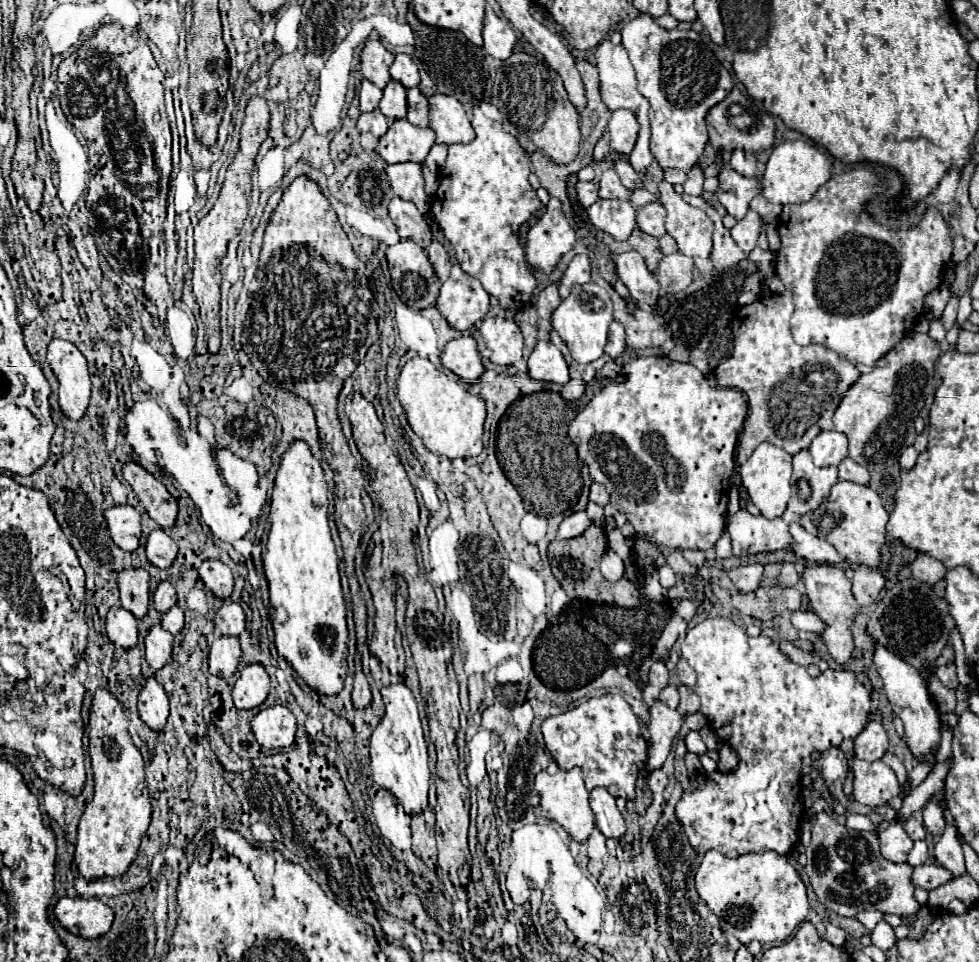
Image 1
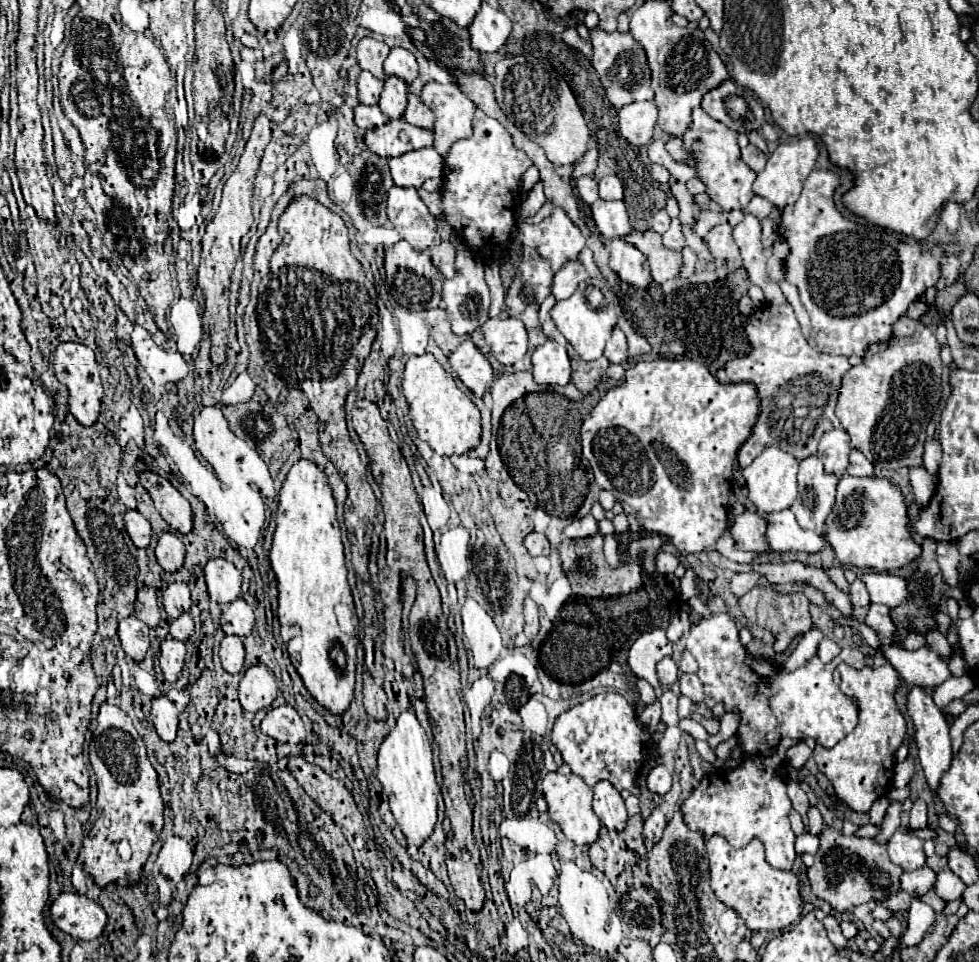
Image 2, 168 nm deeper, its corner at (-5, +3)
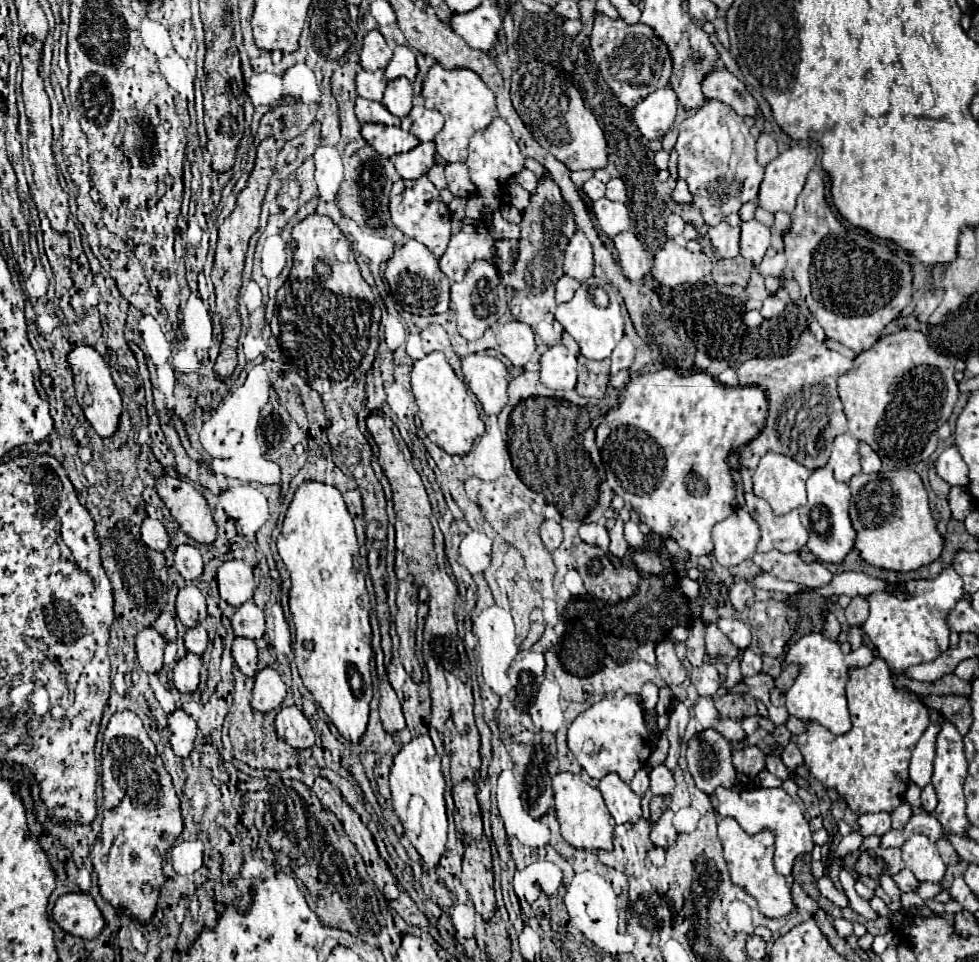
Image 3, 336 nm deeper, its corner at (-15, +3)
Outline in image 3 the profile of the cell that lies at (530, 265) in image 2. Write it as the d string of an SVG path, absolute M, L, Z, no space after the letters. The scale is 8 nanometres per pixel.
M545 178L539 182L537 190L531 196L531 204L523 212L521 220L521 238L519 238L519 256L515 262L515 272L503 276L503 284L513 288L513 298L509 302L511 314L515 320L525 322L535 332L535 342L543 346L555 346L561 342L563 326L555 320L555 282L563 276L563 240L575 232L575 222L571 210L561 198L559 186Z

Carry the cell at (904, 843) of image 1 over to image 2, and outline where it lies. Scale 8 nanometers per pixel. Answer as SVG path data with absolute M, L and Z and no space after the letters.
M899 828L893 838L887 844L891 862L901 866L903 870L917 870L925 866L925 852L923 852L923 840L917 836L905 832Z

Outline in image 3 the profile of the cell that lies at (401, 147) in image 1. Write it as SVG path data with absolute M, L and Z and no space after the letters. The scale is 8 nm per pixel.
M365 124L361 128L361 136L367 140L369 146L373 146L381 156L395 156L401 152L409 152L413 150L419 140L401 130L399 126L383 126L383 124Z

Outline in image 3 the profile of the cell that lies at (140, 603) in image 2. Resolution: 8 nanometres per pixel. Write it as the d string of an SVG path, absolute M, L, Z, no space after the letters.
M163 610L163 612L157 616L153 628L155 628L165 640L175 640L175 636L177 636L177 630L175 630L175 618L173 618L173 614L167 612L167 610Z

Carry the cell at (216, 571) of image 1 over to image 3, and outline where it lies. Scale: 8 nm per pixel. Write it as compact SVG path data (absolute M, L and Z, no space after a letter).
M229 560L217 570L217 584L221 598L231 606L241 606L253 598L255 580L253 570L243 560Z

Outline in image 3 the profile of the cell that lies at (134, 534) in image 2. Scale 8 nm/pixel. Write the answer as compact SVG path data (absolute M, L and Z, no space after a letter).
M145 518L143 524L141 524L141 536L143 536L143 542L151 550L163 552L169 546L169 536L167 536L167 532L165 532L165 528L163 528L163 524L159 520Z

